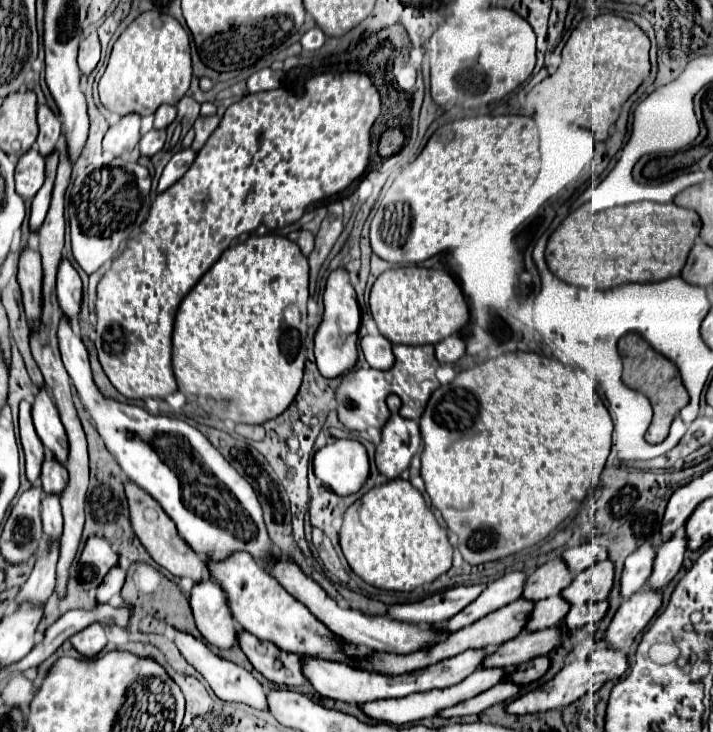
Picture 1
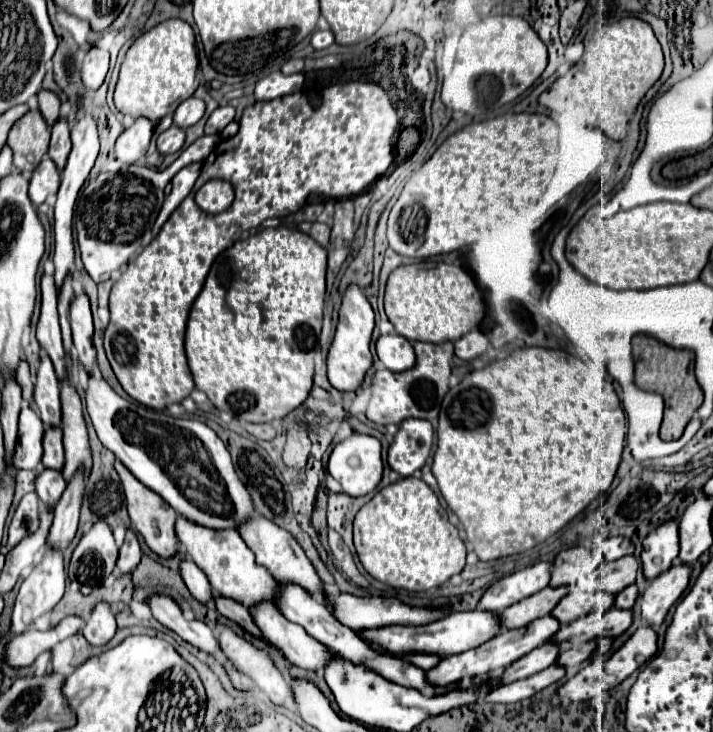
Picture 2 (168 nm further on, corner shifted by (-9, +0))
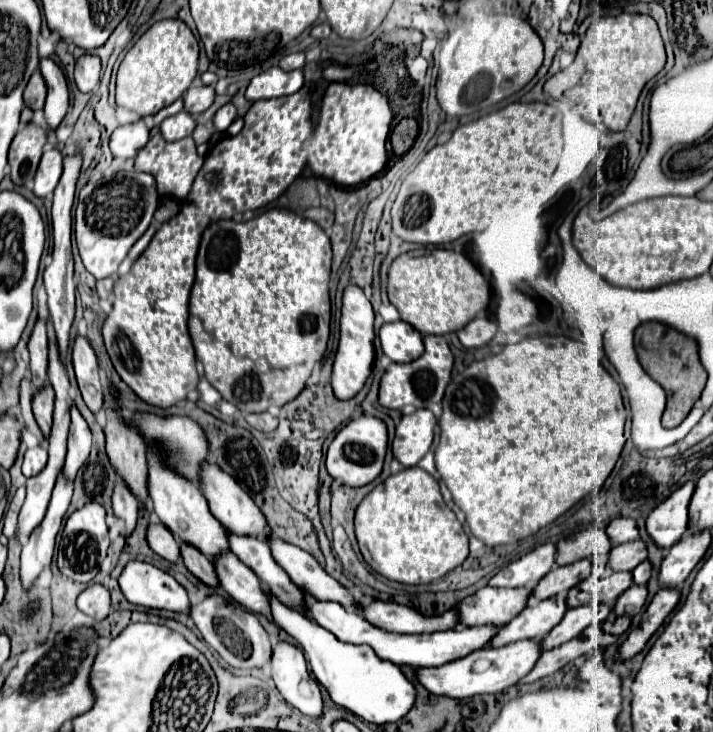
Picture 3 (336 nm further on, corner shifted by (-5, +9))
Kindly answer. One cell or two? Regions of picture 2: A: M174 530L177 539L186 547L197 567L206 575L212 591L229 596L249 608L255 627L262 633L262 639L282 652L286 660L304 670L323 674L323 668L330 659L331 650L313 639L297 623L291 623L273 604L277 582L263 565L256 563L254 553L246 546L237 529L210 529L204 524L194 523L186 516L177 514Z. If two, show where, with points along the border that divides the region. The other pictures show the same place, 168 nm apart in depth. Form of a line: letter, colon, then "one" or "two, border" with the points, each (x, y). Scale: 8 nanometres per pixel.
A: two, border (272, 602), (267, 599), (258, 600), (249, 608)

